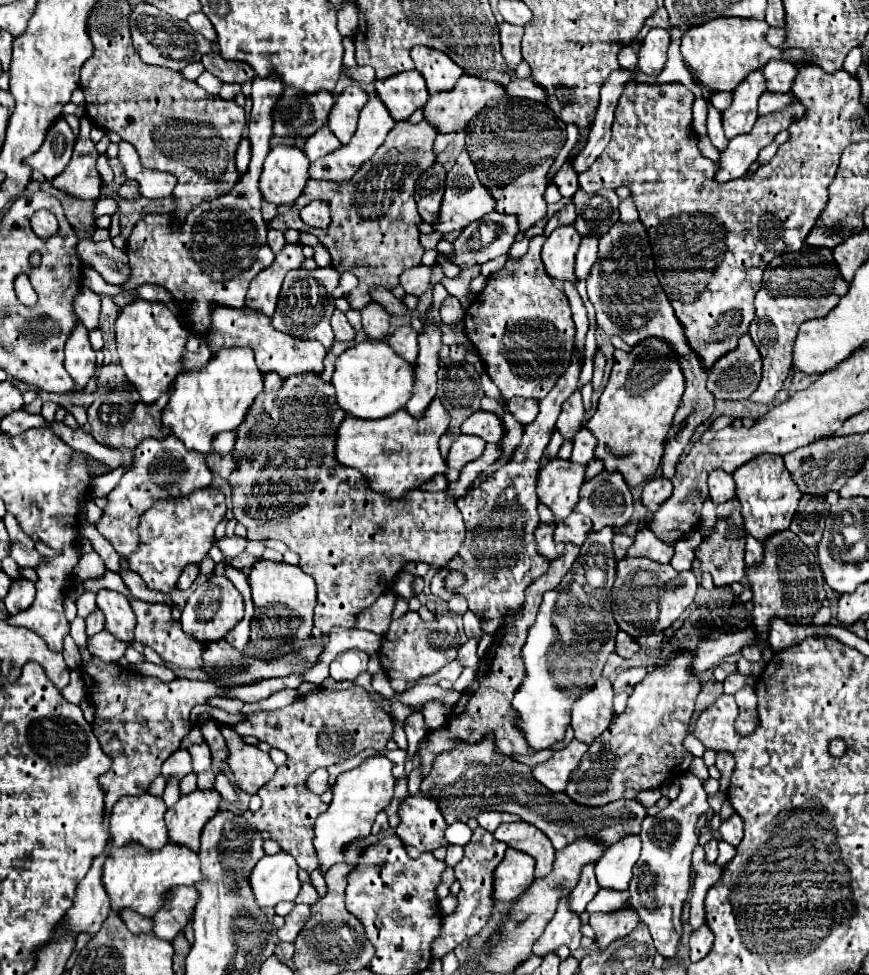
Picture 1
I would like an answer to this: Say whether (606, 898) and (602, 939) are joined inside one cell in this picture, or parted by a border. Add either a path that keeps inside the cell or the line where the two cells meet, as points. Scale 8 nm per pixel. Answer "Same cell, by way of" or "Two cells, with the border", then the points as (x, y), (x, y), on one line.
Two cells, with the border (591, 914), (596, 912), (615, 912), (616, 910), (622, 909), (624, 908), (624, 906), (629, 904)

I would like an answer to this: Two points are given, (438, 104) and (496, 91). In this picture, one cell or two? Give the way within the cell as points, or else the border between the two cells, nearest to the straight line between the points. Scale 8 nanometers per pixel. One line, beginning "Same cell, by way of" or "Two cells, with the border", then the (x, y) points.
Same cell, by way of (453, 104)

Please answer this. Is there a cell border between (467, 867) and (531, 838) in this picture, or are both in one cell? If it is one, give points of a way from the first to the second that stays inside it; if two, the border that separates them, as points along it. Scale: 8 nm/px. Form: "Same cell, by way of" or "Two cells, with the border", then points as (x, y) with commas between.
Two cells, with the border (492, 832), (494, 838), (498, 839), (499, 841), (502, 841), (503, 843), (506, 843), (508, 845), (508, 848)

